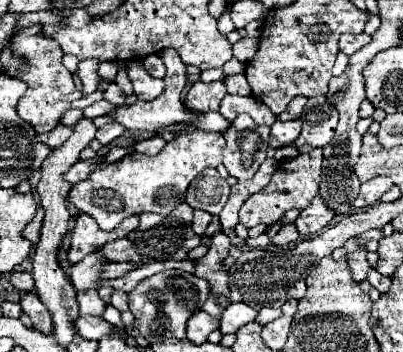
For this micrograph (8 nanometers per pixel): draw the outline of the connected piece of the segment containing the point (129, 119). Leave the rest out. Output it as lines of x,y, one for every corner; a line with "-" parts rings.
163,50
159,52
161,60
165,62
166,75
163,78
165,82
165,90
153,100
153,102
135,102
131,106
123,104
119,108
115,108
113,112
105,114
109,116
113,122
123,124
129,130
151,130
151,132
163,132
175,124
189,124
195,128
201,128
205,132
219,132
223,134
231,124
219,114
219,112
207,112
207,114
197,114
195,110
189,110
183,102
181,102
181,88
185,86
185,64
181,62
179,54
175,50

